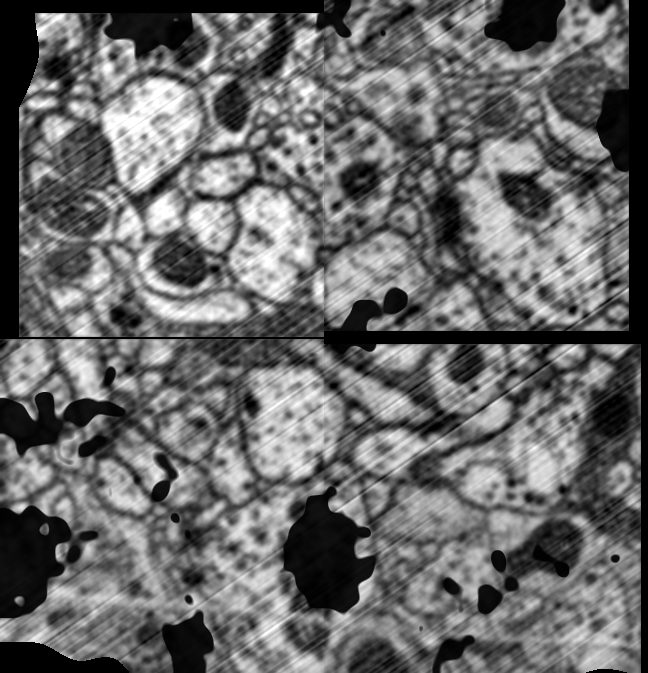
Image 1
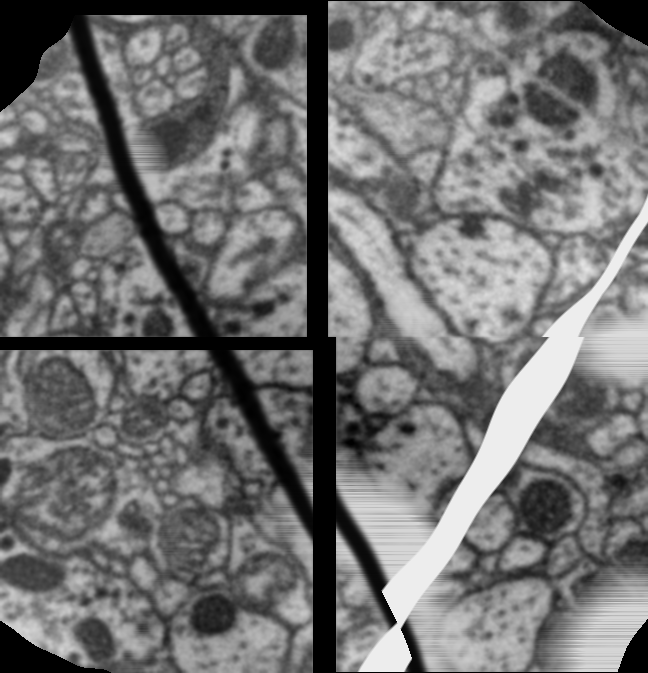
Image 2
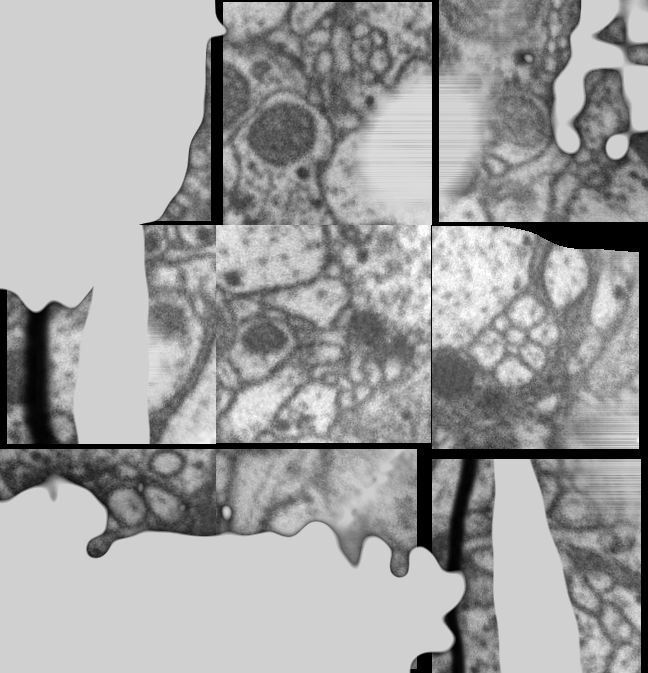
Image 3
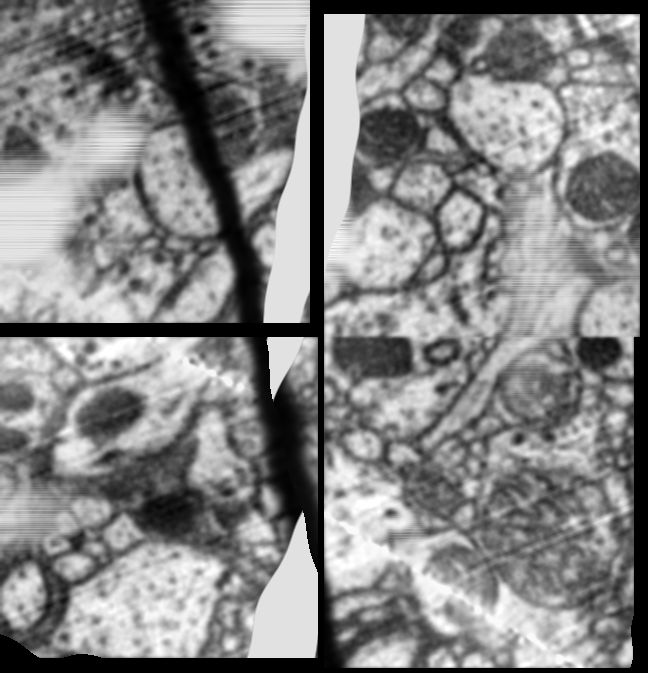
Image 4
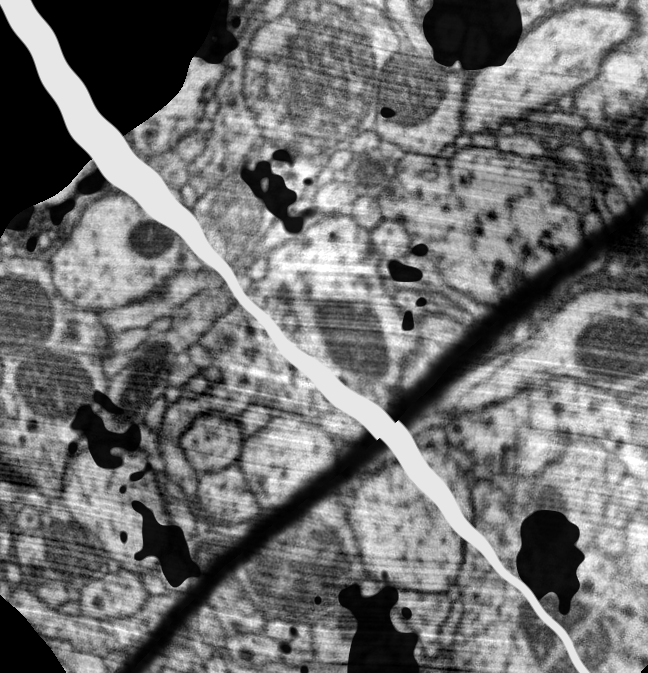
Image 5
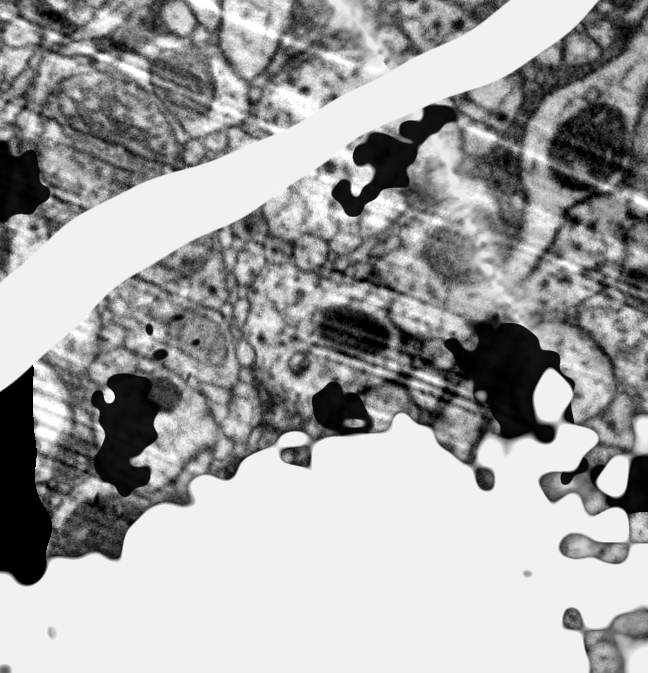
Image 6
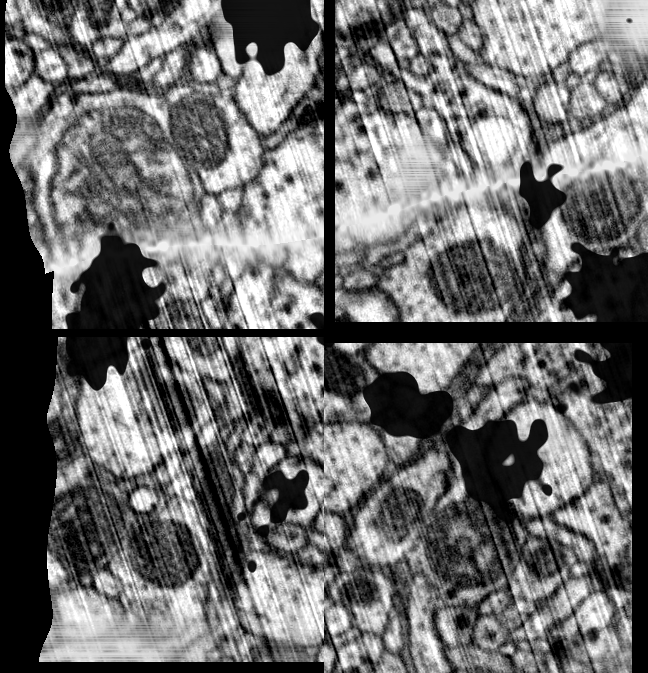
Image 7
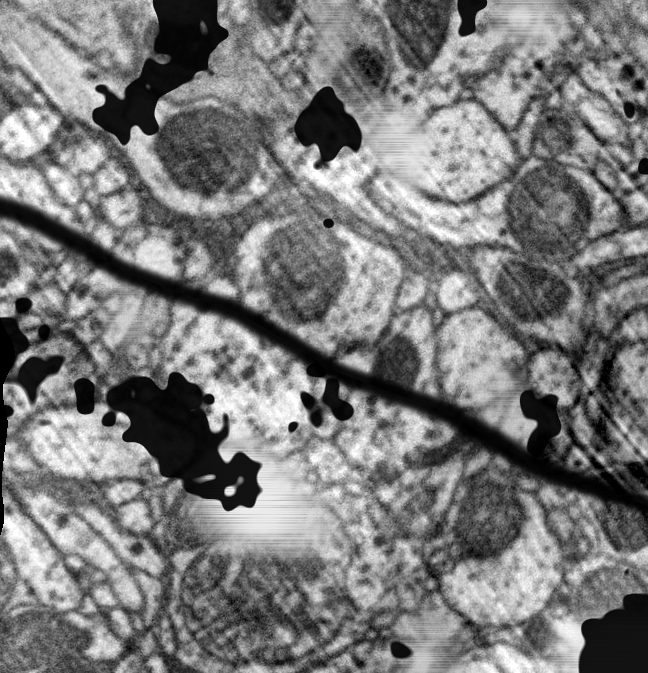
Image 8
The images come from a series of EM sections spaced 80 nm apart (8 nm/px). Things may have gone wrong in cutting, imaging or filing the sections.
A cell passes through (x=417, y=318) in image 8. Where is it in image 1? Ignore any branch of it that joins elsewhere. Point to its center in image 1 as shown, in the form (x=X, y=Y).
(x=340, y=182)

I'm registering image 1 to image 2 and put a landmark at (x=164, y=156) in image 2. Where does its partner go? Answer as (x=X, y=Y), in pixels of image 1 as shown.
(x=601, y=405)

